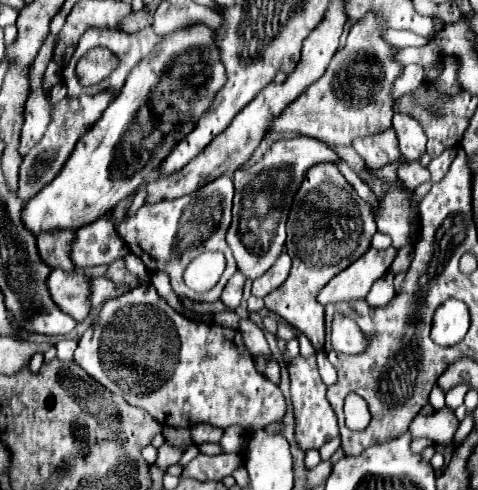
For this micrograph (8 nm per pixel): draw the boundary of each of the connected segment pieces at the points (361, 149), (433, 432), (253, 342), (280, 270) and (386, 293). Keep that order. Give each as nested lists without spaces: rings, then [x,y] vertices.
[[[392,127],[380,132],[380,136],[366,136],[366,138],[356,140],[356,144],[352,144],[352,148],[364,158],[364,162],[370,168],[382,168],[384,164],[400,158],[398,140],[396,140]]]
[[[448,406],[436,410],[434,414],[428,414],[428,416],[418,414],[410,424],[412,438],[430,438],[436,444],[450,442],[456,428],[458,428],[458,420],[454,416],[454,410]]]
[[[242,318],[242,322],[238,322],[238,332],[242,332],[246,348],[250,352],[258,352],[258,354],[270,354],[268,342],[262,334],[262,330],[250,320],[250,318]]]
[[[282,252],[280,258],[276,260],[276,264],[272,264],[272,268],[264,276],[260,276],[252,282],[252,294],[258,296],[258,298],[264,298],[272,290],[276,290],[288,278],[290,264],[292,264],[290,256],[286,252]]]
[[[388,272],[388,274],[384,274],[380,280],[374,282],[372,290],[370,290],[368,296],[366,296],[366,302],[368,302],[372,308],[382,308],[382,306],[386,306],[386,304],[392,300],[392,296],[396,294],[396,292],[394,292],[394,286],[392,286],[392,278],[394,278],[394,274]]]

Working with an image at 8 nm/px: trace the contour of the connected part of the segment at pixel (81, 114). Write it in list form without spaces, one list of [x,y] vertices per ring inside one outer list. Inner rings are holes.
[[[100,92],[96,96],[76,96],[72,100],[64,98],[52,106],[52,124],[48,126],[44,138],[30,150],[30,154],[24,158],[20,166],[18,196],[24,202],[34,198],[48,182],[52,182],[52,178],[62,170],[64,162],[72,154],[78,138],[100,118],[100,114],[108,108],[110,100],[112,100],[112,92]]]

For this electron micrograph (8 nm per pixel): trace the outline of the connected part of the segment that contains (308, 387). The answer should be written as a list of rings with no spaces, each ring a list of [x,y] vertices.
[[[298,356],[296,360],[292,360],[288,374],[290,374],[290,400],[294,406],[294,420],[296,420],[296,444],[302,450],[320,448],[324,442],[338,436],[338,420],[326,400],[326,386],[320,380],[316,356],[308,358]]]

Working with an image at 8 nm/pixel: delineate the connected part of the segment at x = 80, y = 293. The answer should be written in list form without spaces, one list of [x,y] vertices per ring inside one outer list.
[[[54,268],[48,278],[48,290],[52,294],[52,300],[76,322],[82,322],[90,314],[88,280],[92,278],[82,270],[64,272],[60,268]]]

